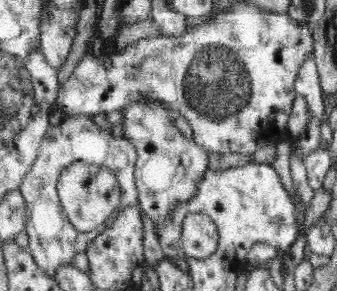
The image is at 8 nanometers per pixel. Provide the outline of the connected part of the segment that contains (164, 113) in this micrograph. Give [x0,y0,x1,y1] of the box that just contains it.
[122,101,208,224]

